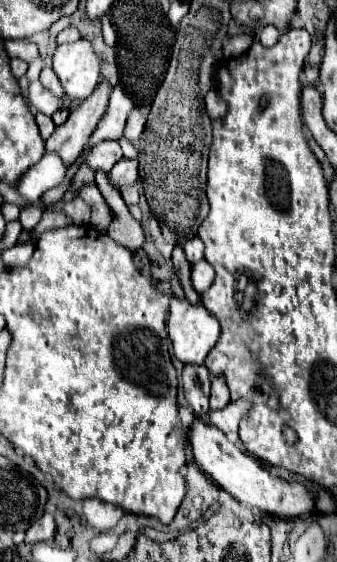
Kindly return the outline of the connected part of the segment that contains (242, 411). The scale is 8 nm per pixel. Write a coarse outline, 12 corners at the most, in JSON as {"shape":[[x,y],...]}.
{"shape":[[231,402],[209,412],[209,424],[219,428],[229,442],[239,442],[239,424],[253,402]]}

